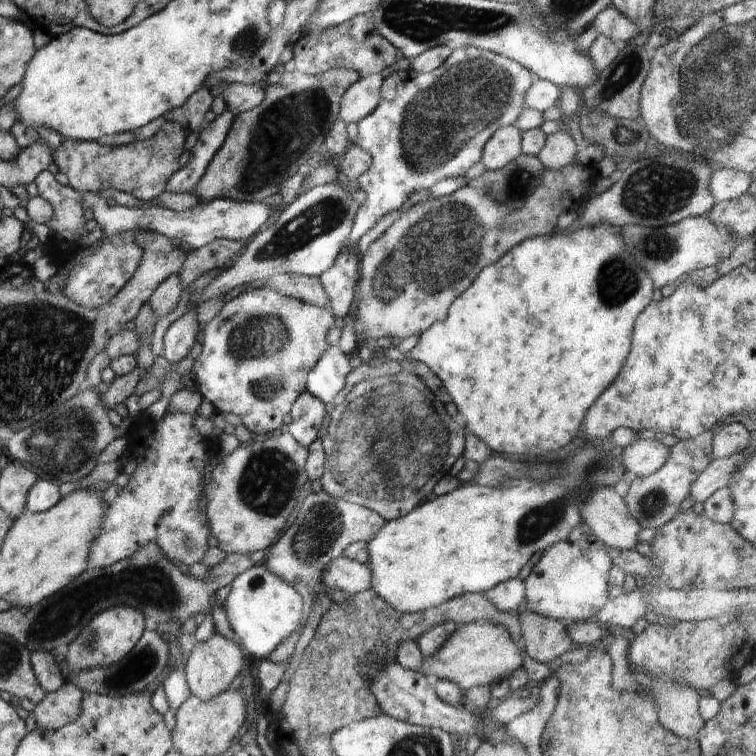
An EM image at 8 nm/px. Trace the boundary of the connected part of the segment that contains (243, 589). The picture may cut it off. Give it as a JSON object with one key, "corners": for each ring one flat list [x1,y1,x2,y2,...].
{"corners":[[256,564,239,574,230,584,230,594,224,602,229,624,240,638,251,664,266,661,286,636,302,624,302,597,292,584,270,572,266,566]]}

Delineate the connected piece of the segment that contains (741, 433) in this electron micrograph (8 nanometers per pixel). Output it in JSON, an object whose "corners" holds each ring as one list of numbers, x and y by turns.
{"corners":[[731,423,717,431,713,433,714,459,737,455,750,444,750,428,742,423]]}

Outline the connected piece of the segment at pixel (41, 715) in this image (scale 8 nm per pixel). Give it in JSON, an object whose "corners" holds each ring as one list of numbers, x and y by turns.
{"corners":[[66,681,58,690,48,693,35,706,34,714,37,720,37,728,61,729,64,725,74,722,81,713,83,692,76,686]]}

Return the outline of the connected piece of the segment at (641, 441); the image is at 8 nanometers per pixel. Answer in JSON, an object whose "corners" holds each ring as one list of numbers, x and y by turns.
{"corners":[[637,437,620,452,621,464,630,478,645,477,658,472,668,460,669,448,656,439]]}

